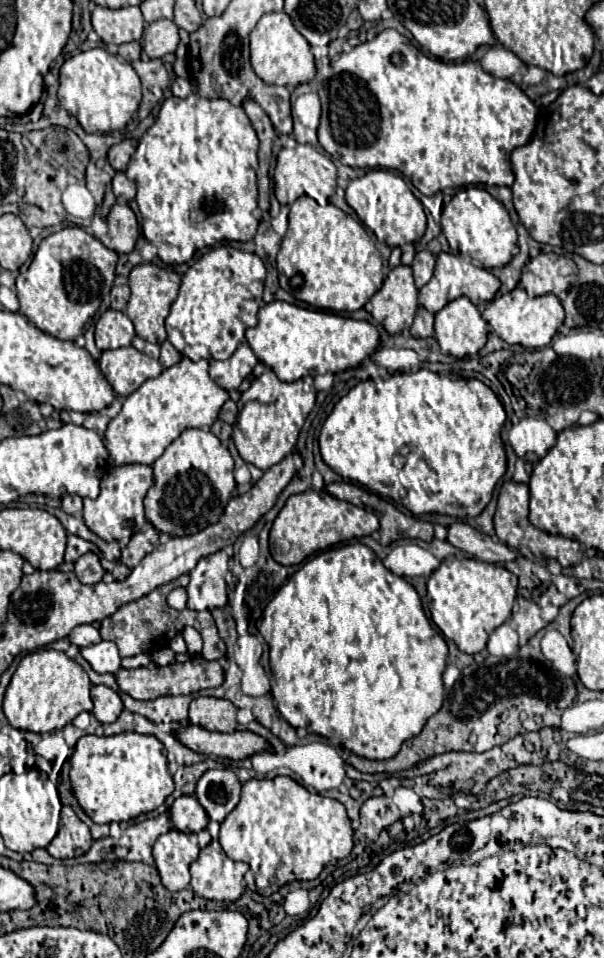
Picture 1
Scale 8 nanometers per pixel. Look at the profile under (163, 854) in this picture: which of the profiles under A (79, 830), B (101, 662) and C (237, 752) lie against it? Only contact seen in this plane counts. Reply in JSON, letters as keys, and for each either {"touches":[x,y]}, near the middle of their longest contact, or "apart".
{"A":"apart","B":"apart","C":"apart"}

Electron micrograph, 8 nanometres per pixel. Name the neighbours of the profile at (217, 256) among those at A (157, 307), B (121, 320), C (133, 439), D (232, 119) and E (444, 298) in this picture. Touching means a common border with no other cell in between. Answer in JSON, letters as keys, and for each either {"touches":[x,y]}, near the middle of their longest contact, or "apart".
{"A":{"touches":[170,308]},"B":"apart","C":{"touches":[195,360]},"D":{"touches":[212,246]},"E":"apart"}

